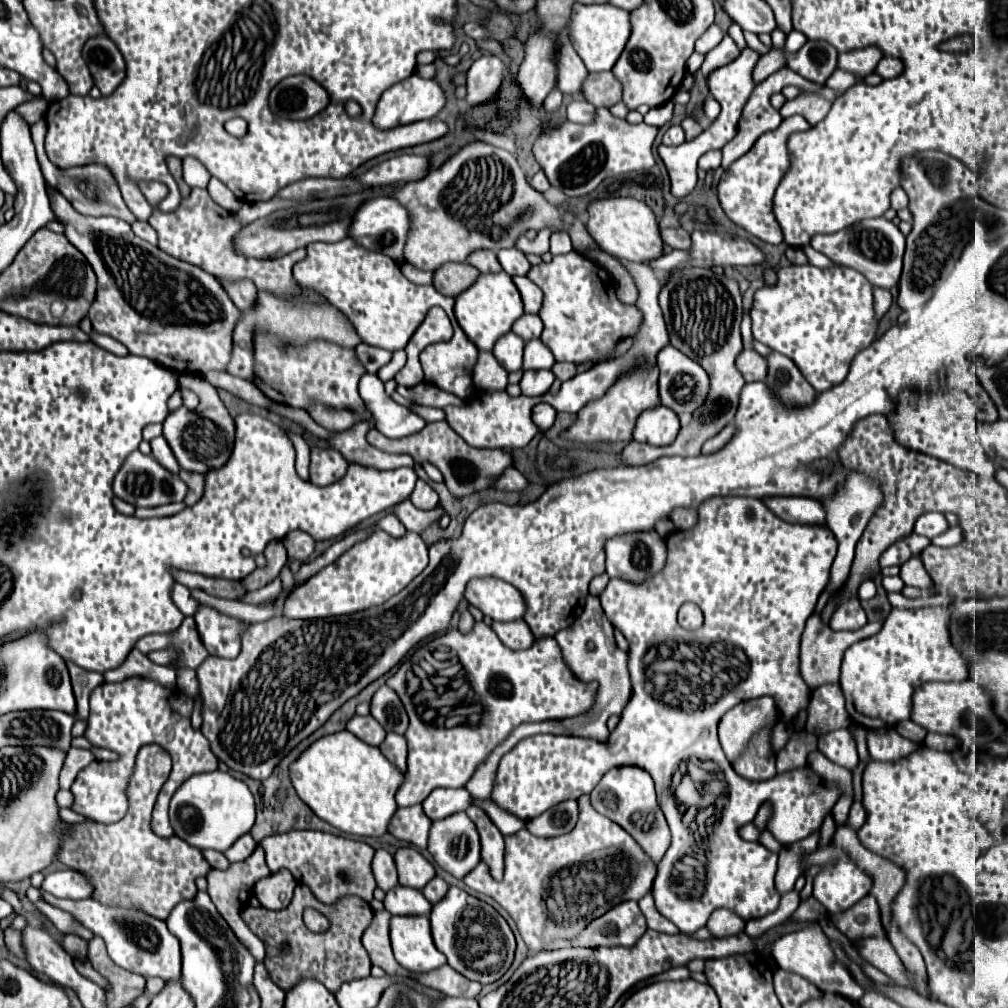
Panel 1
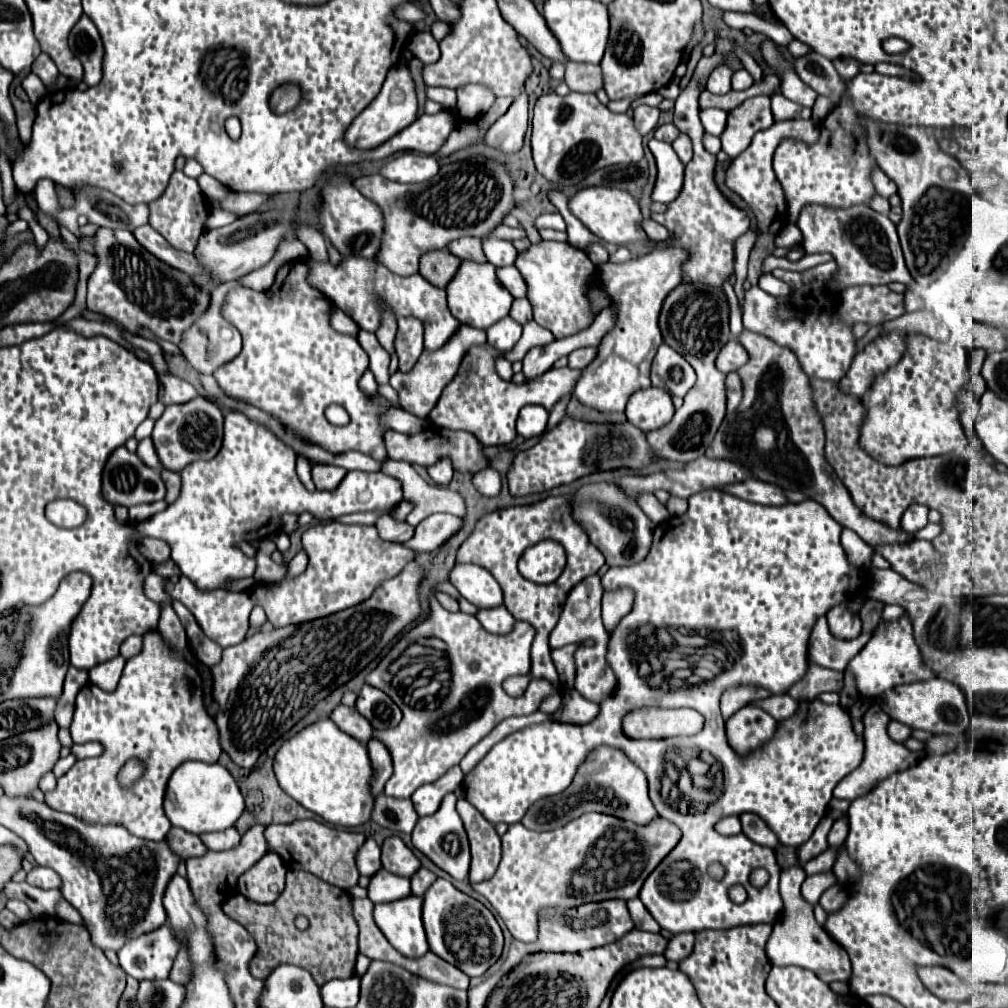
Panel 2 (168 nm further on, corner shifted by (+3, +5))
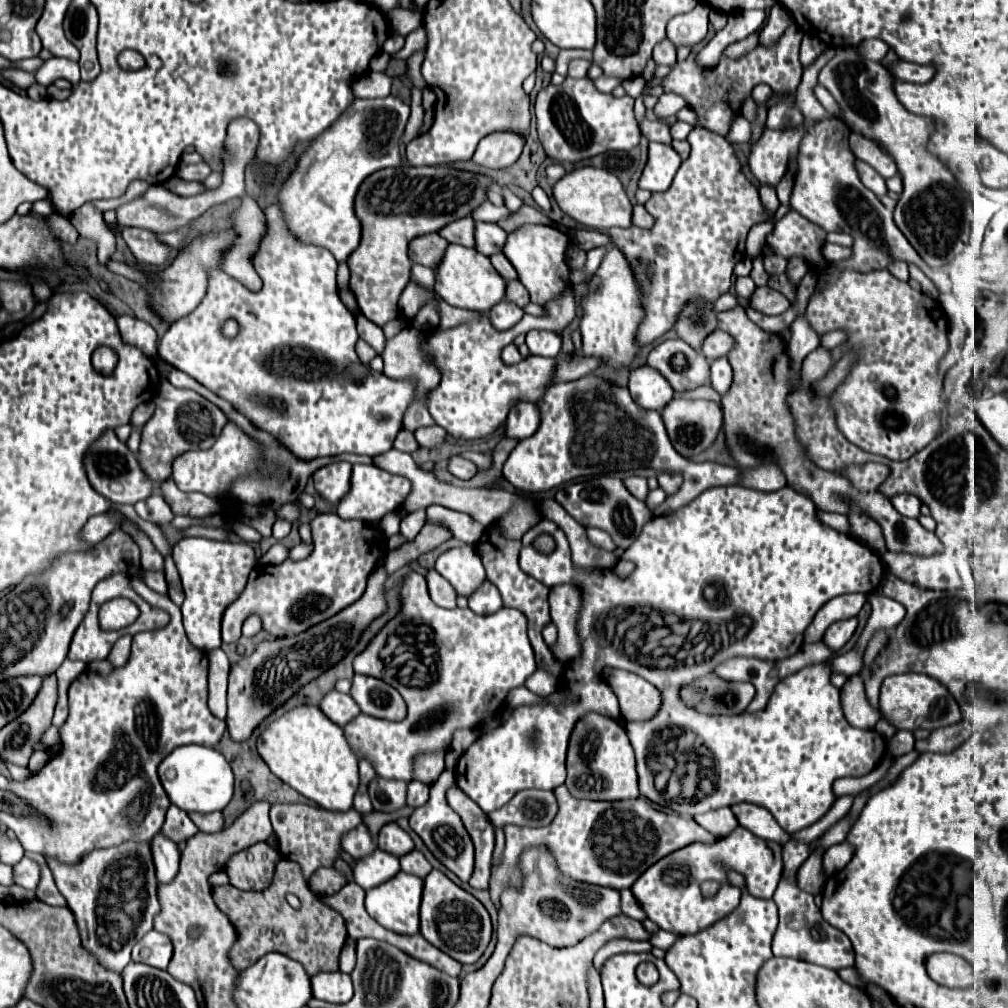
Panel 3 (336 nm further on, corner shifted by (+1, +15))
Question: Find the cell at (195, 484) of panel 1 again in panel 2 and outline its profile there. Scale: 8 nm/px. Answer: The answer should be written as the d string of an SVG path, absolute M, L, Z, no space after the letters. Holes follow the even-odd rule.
M163 469L161 475L163 475L163 481L167 483L167 499L165 501L173 503L181 491L181 475L175 471L169 471L169 469Z

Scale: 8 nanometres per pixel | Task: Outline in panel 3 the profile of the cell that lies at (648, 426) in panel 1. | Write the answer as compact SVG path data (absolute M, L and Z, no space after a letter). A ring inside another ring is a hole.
M641 365L631 369L629 373L629 383L627 383L631 397L645 409L655 409L661 411L669 399L673 399L673 389L669 389L669 383L657 369L649 365Z

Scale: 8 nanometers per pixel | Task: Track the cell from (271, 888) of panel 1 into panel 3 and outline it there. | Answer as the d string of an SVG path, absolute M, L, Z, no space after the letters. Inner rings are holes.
M255 843L253 847L235 853L225 863L225 873L233 887L243 891L261 891L269 887L279 859L281 857L275 849L265 843Z

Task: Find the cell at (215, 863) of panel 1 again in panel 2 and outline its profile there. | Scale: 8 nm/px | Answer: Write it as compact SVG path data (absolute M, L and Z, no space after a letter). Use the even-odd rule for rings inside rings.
M173 827L167 833L167 841L171 843L171 847L175 847L175 851L179 851L179 857L183 857L183 859L201 857L207 853L205 843L197 835L191 835L187 831L179 831L177 827Z

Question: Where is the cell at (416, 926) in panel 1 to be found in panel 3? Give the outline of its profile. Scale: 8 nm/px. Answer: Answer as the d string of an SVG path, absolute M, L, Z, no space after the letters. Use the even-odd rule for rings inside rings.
M399 871L395 877L381 883L379 887L365 891L365 909L385 929L391 929L401 935L415 935L415 933L419 933L421 891L423 891L423 879Z

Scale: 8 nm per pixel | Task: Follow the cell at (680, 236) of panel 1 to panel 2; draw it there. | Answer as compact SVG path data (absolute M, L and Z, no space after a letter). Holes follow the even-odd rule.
M645 219L645 221L643 221L643 229L647 231L647 235L649 235L649 239L651 239L651 241L665 243L667 239L671 239L669 229L665 229L663 225L659 225L659 223L657 223L657 221L653 221L653 219Z

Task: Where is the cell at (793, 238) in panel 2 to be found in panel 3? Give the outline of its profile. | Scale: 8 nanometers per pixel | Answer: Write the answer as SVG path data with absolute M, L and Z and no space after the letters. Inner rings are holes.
M791 209L783 219L773 225L773 231L767 235L767 245L785 259L805 259L823 281L823 289L809 297L809 305L805 309L805 319L811 329L819 337L837 329L843 329L847 333L847 353L855 357L855 363L849 375L831 395L837 429L863 451L883 455L893 461L907 459L929 445L929 441L933 441L937 431L941 431L943 427L945 403L941 399L941 379L937 375L937 365L949 350L947 316L935 299L921 291L915 291L909 283L899 281L887 269L869 273L857 273L853 269L837 271L835 265L829 263L821 253L825 237L827 233L819 225L807 221L803 215Z

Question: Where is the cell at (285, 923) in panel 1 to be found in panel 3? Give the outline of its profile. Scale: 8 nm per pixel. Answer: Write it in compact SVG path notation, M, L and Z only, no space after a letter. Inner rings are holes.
M281 859L275 867L273 883L263 891L241 891L233 885L221 885L213 887L213 899L237 931L237 941L233 949L229 949L229 959L235 969L245 969L269 951L277 951L299 961L309 975L317 975L321 971L337 971L337 957L347 937L345 921L341 921L341 915L333 913L333 909L319 901L317 893L313 893L301 877L297 863ZM287 893L299 897L299 909L287 905Z

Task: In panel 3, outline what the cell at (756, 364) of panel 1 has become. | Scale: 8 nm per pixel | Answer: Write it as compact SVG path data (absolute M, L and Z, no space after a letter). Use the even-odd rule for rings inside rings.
M715 329L713 333L709 333L709 337L705 337L703 345L701 345L701 353L713 361L717 357L725 357L729 353L729 349L733 347L733 339L721 331L721 329Z

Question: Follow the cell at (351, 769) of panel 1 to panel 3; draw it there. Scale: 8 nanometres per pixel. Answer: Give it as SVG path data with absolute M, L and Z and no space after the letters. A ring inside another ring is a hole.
M299 705L269 723L257 739L257 751L273 775L319 807L329 811L347 811L353 807L353 795L359 785L359 759L351 751L343 729L329 721L319 707Z

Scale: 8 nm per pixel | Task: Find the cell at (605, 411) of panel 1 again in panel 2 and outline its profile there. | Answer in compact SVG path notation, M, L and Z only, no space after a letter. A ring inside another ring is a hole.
M669 245L657 247L655 251L627 263L605 263L601 265L603 269L599 267L599 287L603 287L611 295L615 309L619 311L619 327L615 327L611 335L603 337L597 359L583 371L583 379L579 379L579 385L575 385L573 395L585 407L603 413L623 413L629 397L635 391L651 387L651 363L657 347L663 343L661 331L657 327L657 317L667 293L683 279L681 265L687 261L687 255L687 249Z

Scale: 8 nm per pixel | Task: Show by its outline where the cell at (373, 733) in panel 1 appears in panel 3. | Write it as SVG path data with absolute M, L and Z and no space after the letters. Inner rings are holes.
M331 691L327 693L321 703L319 703L319 709L339 727L345 727L347 721L355 719L361 711L357 709L357 703L351 699L351 695L345 695L345 693L339 693L339 691Z

